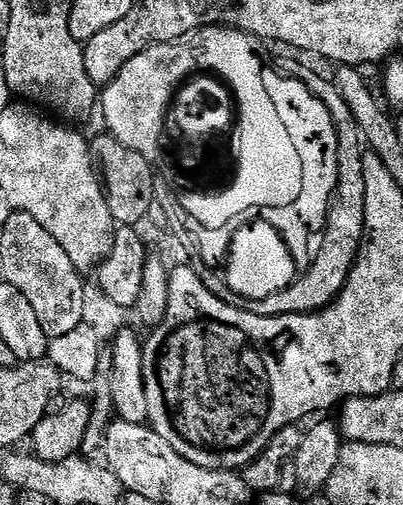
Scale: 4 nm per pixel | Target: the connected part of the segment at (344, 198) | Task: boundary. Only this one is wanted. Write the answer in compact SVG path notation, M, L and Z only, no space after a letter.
M302 60L288 61L286 68L284 68L284 72L285 75L293 76L294 79L299 80L299 82L303 84L324 107L326 107L334 123L334 129L338 132L338 185L334 187L334 197L331 198L326 209L324 217L326 232L324 228L320 236L320 245L322 244L322 249L320 249L319 252L317 249L316 255L305 265L301 275L289 281L285 286L279 287L282 288L279 292L270 292L267 296L260 297L259 300L238 296L230 289L228 282L222 275L218 272L213 272L210 267L203 262L201 255L191 255L188 263L189 267L196 270L196 274L204 282L204 286L208 286L208 290L212 290L212 294L216 294L220 299L224 302L228 302L232 306L243 308L246 312L260 314L261 316L287 316L288 314L296 314L297 312L320 312L323 308L327 308L333 300L338 299L339 294L344 290L344 286L350 277L350 271L354 269L354 264L358 261L358 252L362 249L362 235L366 233L366 223L364 222L364 162L362 161L364 141L362 138L362 131L358 129L358 123L352 114L352 110L348 106L348 102L344 102L344 94L340 94L338 85L333 79L325 80L316 69L309 68Z

